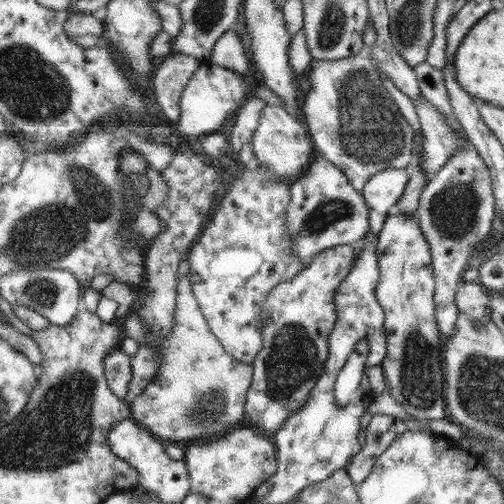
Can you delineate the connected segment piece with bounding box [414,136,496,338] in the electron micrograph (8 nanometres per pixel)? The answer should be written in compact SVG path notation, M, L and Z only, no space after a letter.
M465 136L461 150L428 180L414 213L431 252L435 281L435 319L443 338L450 337L456 329L459 312L454 298L459 283L464 281L468 262L478 244L492 232L496 208L490 174L483 159Z

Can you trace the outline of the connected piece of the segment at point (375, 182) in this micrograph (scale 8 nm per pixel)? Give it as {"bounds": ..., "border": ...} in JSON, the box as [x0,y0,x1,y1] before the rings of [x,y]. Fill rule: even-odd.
{"bounds":[362,169,408,213],"border":[[[387,169],[374,174],[362,188],[362,194],[372,210],[393,213],[408,182],[406,170]]]}

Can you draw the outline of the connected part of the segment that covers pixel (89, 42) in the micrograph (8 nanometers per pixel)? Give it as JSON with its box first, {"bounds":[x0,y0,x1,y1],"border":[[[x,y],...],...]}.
{"bounds":[64,12,104,48],"border":[[[70,12],[64,23],[68,39],[84,48],[94,48],[100,44],[104,34],[103,19],[98,19],[92,13]]]}

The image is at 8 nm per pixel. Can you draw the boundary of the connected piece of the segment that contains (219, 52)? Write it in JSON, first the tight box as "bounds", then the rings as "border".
{"bounds":[210,29,249,76],"border":[[[228,29],[214,43],[210,61],[224,68],[234,69],[236,73],[246,76],[249,65],[248,56],[244,52],[240,36],[234,29]]]}

